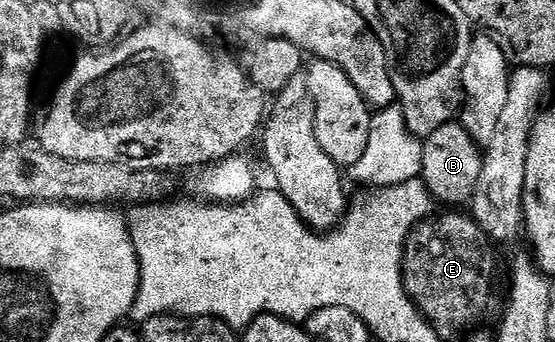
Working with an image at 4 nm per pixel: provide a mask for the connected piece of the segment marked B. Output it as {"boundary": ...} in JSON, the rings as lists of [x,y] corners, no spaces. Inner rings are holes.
{"boundary":[[[453,120],[442,124],[438,132],[423,139],[422,168],[419,177],[426,189],[430,191],[437,203],[445,202],[445,207],[460,208],[471,203],[474,192],[478,188],[478,176],[482,176],[484,155],[477,139],[466,132],[459,121]]]}

